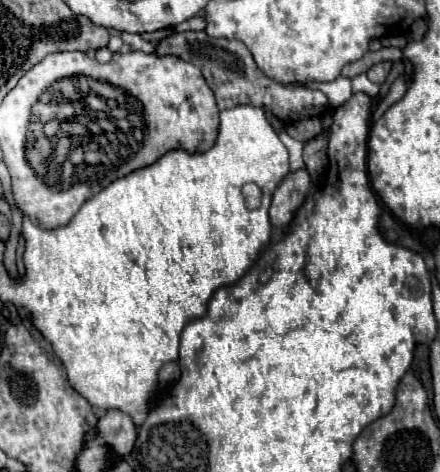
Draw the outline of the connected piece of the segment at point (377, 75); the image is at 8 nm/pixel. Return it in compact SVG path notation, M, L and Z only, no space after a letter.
M379 62L379 64L375 64L375 66L371 66L371 68L367 70L367 76L369 76L371 82L381 84L381 82L387 78L389 70L391 70L391 62Z

